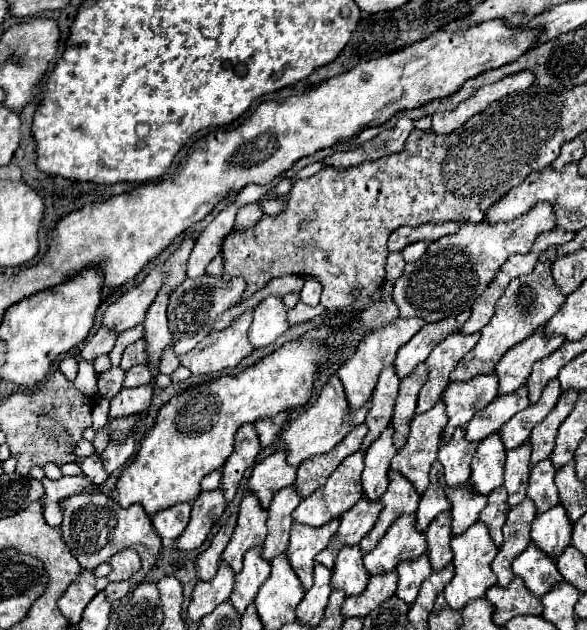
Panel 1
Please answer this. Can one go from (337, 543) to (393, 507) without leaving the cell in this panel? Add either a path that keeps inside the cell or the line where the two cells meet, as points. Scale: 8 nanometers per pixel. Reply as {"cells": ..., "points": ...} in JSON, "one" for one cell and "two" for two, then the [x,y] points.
{"cells":"two","points":[[358,545],[378,521],[378,516],[383,508],[383,504],[379,501]]}

